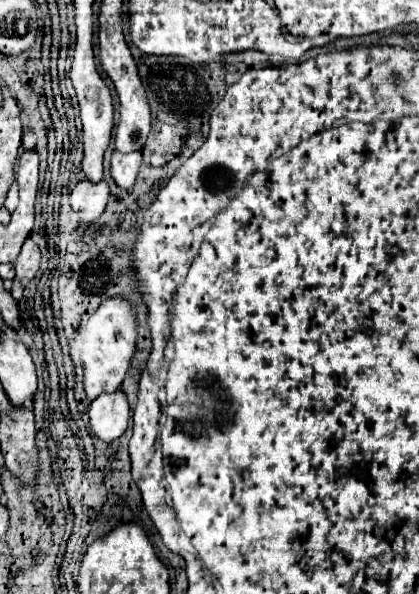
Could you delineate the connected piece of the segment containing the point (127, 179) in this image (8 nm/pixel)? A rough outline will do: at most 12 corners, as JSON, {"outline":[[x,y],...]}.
{"outline":[[142,152],[112,154],[112,178],[130,188],[142,164]]}

